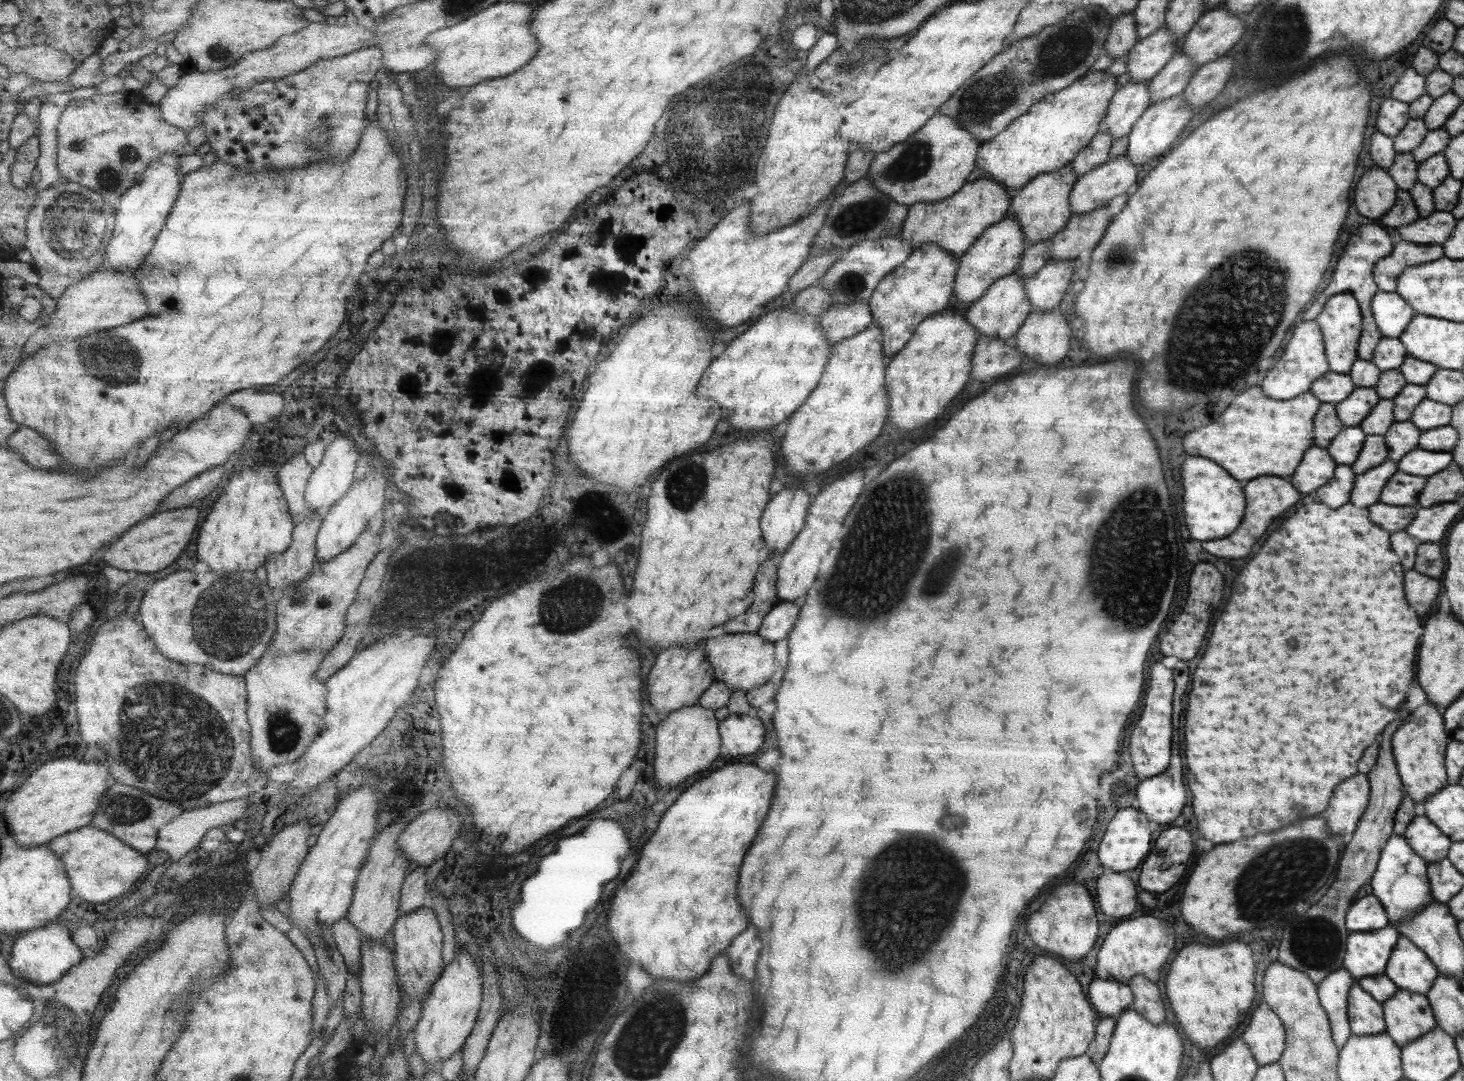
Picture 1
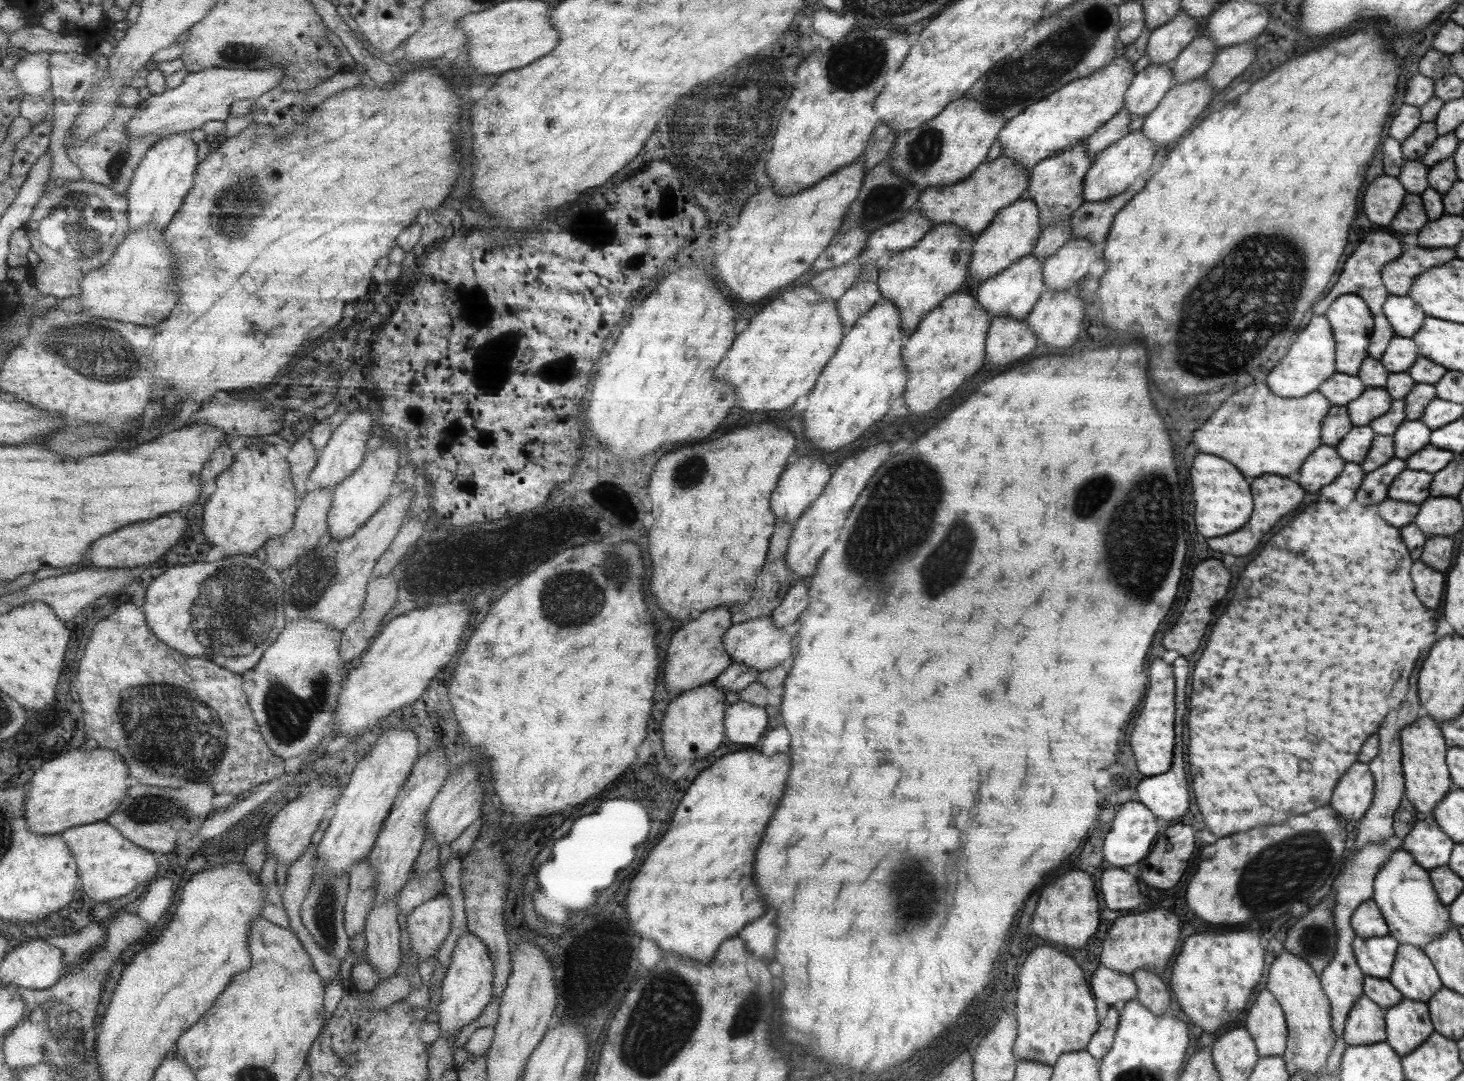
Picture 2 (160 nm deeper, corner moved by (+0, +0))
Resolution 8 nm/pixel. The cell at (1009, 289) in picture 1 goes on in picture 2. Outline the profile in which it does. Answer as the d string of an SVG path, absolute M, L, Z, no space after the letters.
M1029 253L1027 257L1021 257L1012 262L1007 269L988 278L976 288L975 298L991 317L1009 315L1016 319L1025 319L1032 312L1032 306L1039 300L1041 293L1045 291L1044 276L1041 274L1042 263L1035 255Z

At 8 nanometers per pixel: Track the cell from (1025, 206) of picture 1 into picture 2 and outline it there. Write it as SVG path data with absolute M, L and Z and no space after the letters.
M1077 142L1077 146L1041 159L1029 172L1028 188L1023 197L1029 197L1029 200L1036 203L1040 211L1041 228L1064 221L1084 205L1084 176L1091 167L1092 159L1088 156L1085 142Z

